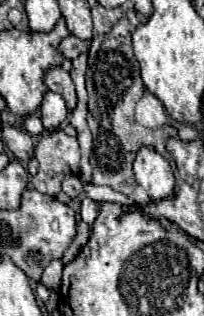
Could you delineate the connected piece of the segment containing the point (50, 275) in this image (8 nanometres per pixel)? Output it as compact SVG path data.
M53 260L49 262L49 266L43 270L43 276L41 276L41 284L57 290L59 284L61 284L61 270L63 270L63 262L61 260Z

